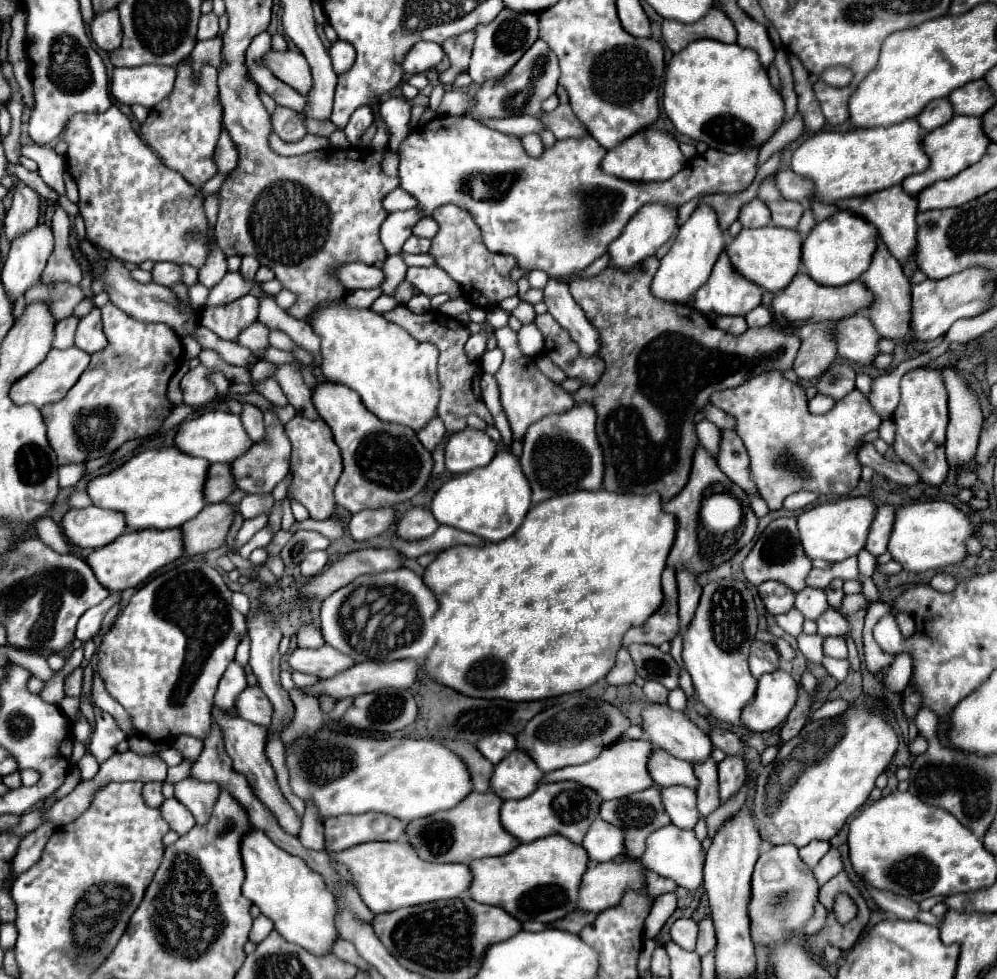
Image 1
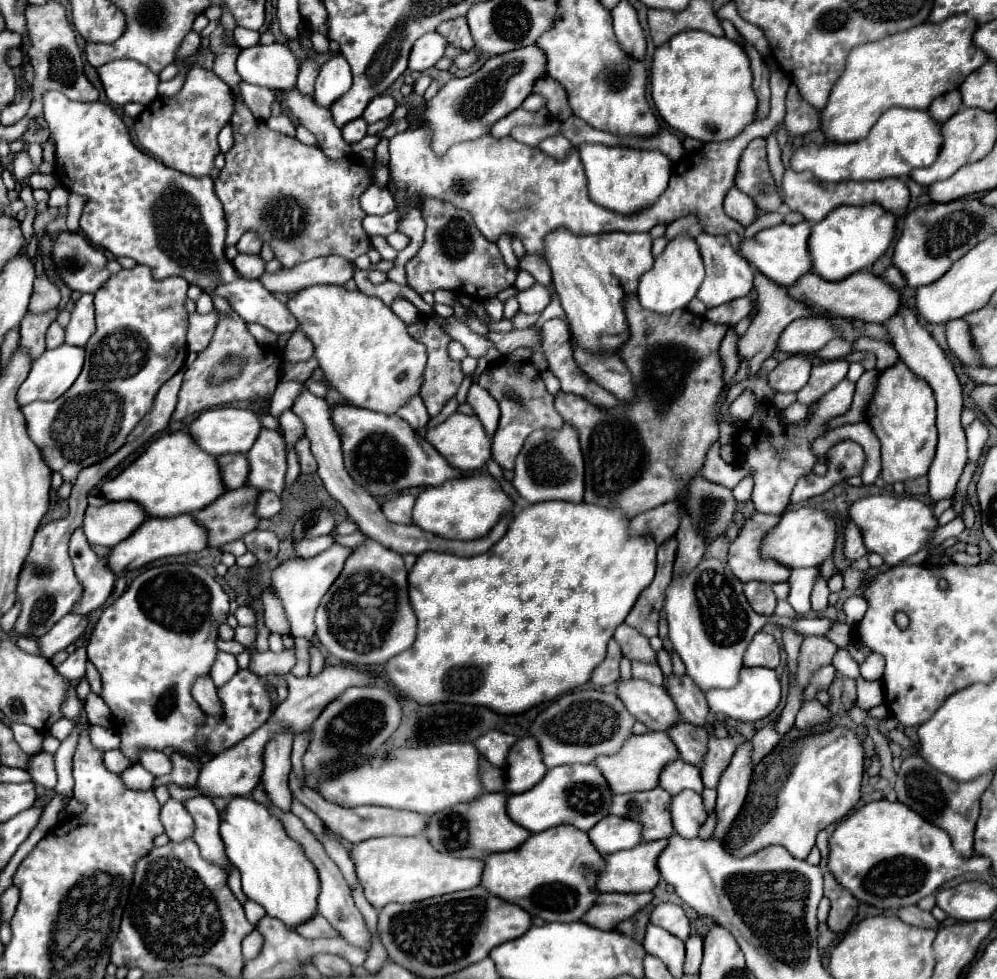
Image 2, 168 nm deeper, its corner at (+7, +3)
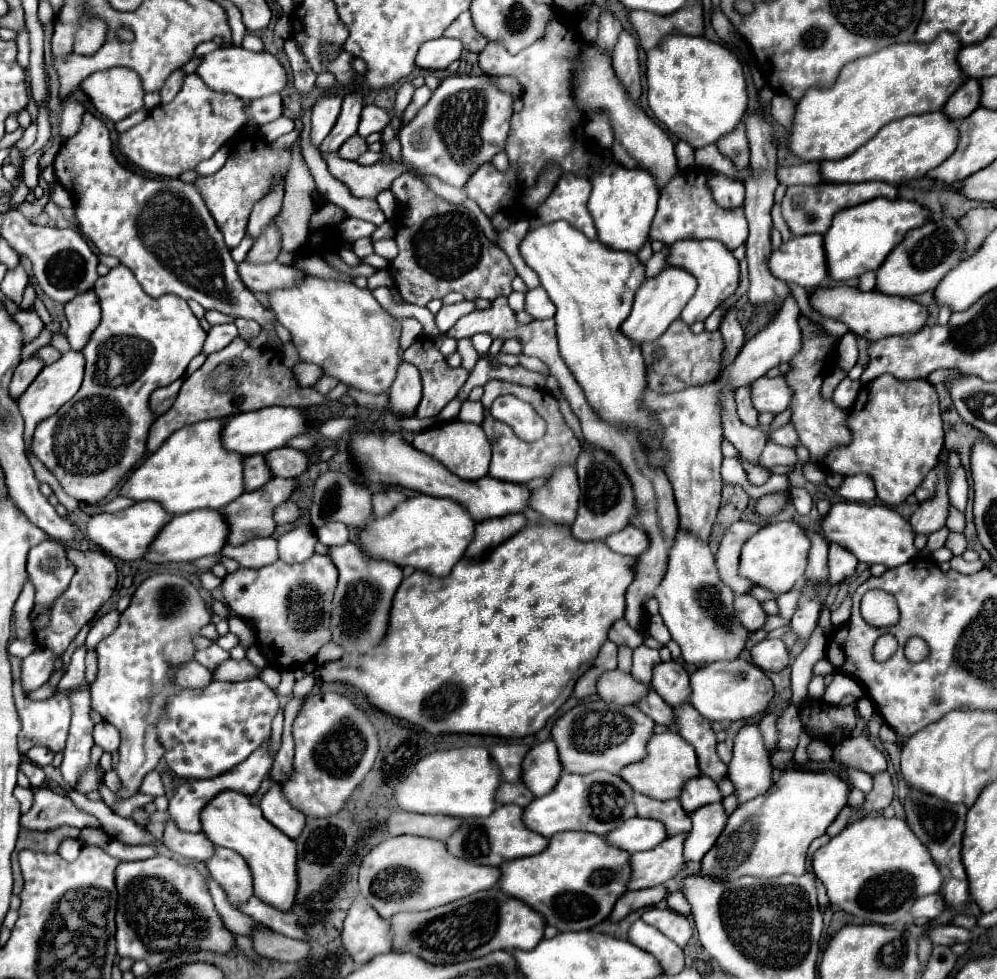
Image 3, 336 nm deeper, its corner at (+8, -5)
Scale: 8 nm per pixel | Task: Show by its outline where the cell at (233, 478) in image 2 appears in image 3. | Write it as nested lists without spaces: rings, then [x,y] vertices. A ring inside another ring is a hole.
[[[262,453],[246,457],[244,461],[244,489],[246,491],[256,491],[270,479],[272,479],[270,469],[266,469],[266,459]]]

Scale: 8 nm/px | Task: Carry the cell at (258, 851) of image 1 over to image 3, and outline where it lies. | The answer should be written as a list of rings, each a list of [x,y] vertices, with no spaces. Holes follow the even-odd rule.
[[[222,791],[200,813],[202,821],[202,833],[214,845],[228,847],[240,853],[254,875],[254,893],[256,897],[262,897],[268,905],[274,905],[276,909],[292,909],[294,895],[298,887],[296,879],[296,843],[274,829],[264,817],[262,811],[250,803],[250,797],[238,791]]]

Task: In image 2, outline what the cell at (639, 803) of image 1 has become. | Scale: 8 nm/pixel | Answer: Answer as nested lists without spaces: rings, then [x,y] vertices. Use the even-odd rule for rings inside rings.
[[[661,787],[641,793],[615,795],[611,799],[611,815],[631,817],[633,821],[639,821],[639,825],[643,825],[641,841],[667,839],[673,833],[669,801],[671,795]]]

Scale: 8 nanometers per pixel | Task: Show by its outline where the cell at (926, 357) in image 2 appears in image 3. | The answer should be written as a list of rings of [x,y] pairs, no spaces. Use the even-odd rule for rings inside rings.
[[[946,461],[942,463],[938,477],[940,477],[940,481],[938,481],[936,497],[920,503],[918,509],[910,517],[910,525],[916,535],[930,535],[930,533],[942,529],[946,523],[946,515],[948,515],[948,507],[950,507],[950,499],[946,495],[946,491],[948,491]]]

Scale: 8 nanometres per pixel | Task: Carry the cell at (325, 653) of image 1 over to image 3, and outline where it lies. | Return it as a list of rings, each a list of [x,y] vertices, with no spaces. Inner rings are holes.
[[[226,659],[212,673],[212,681],[246,681],[260,675],[262,669],[254,667],[248,659]]]

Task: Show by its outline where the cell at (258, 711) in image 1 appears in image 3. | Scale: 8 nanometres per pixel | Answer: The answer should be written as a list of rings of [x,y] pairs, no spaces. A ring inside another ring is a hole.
[[[258,677],[238,683],[212,681],[206,689],[176,687],[156,723],[170,771],[184,779],[212,779],[234,769],[270,739],[270,723],[278,709],[278,695]]]

